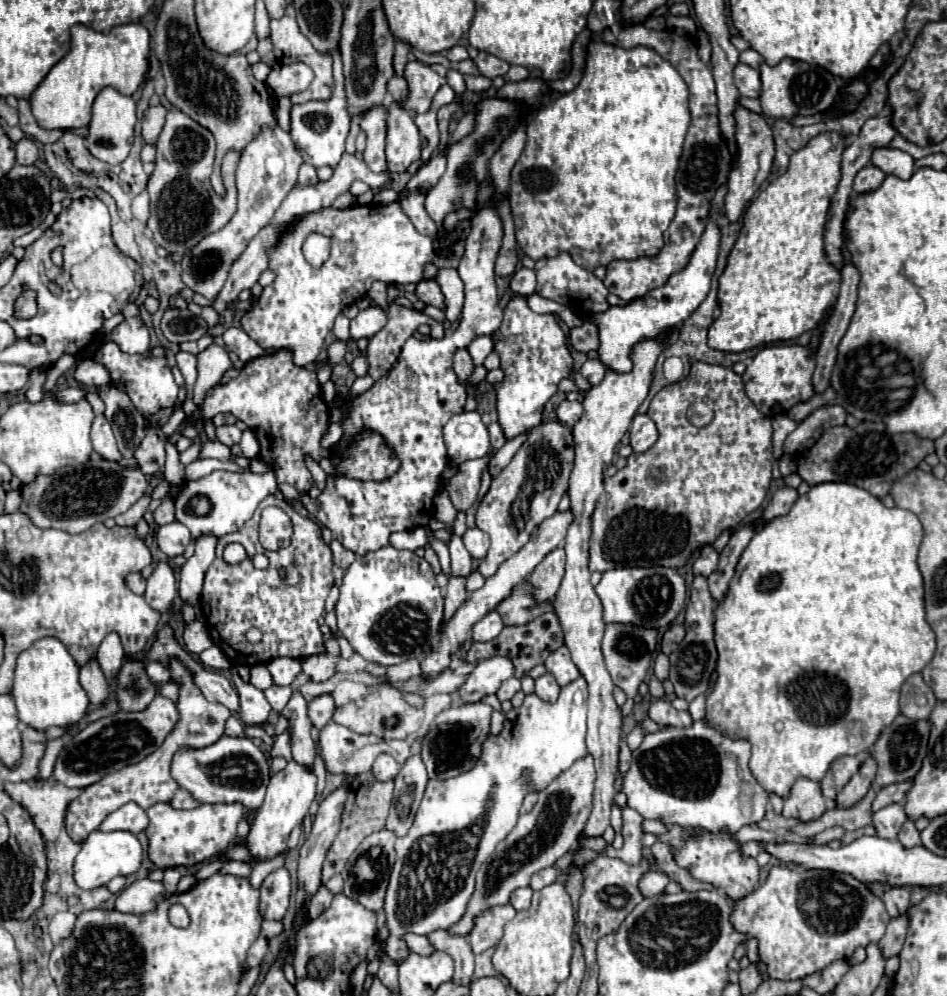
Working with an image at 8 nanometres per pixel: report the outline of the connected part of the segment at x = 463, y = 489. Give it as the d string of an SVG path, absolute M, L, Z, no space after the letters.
M472 459L466 463L458 465L458 473L448 479L444 485L452 505L456 511L466 511L478 497L480 491L480 481L482 481L482 471L486 469L488 459Z

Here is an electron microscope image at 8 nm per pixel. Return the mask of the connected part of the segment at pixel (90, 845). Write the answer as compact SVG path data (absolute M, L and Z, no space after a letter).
M92 831L84 843L80 853L76 855L74 861L74 881L78 887L82 889L94 889L100 885L106 885L112 877L116 875L132 875L140 869L144 859L144 851L142 851L142 843L138 841L138 837L130 831L112 831L112 833L104 833L104 831Z

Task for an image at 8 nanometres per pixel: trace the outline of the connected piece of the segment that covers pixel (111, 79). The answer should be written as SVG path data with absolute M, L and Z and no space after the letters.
M126 23L114 27L110 33L98 33L86 25L70 29L72 47L46 75L46 79L30 95L32 115L42 129L78 129L90 123L90 109L94 97L104 87L114 87L122 95L132 95L146 77L150 35L140 23Z

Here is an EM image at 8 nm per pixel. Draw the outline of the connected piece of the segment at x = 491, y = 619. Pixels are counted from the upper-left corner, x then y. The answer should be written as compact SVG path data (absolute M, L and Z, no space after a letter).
M490 611L482 621L478 621L472 627L472 639L478 643L492 641L500 635L502 629L504 629L504 623L502 623L502 617L498 615L498 611Z

